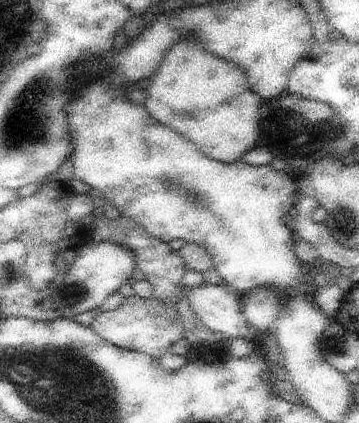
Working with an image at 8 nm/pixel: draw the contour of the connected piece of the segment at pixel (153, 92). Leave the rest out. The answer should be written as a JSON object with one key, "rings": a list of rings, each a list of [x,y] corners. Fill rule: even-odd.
{"rings":[[[191,37],[191,39],[179,39],[169,49],[163,65],[150,79],[144,105],[159,123],[190,139],[207,157],[221,163],[235,163],[235,161],[241,161],[243,155],[253,151],[259,143],[259,137],[261,137],[259,121],[261,121],[261,106],[264,102],[262,97],[255,91],[251,91],[248,86],[243,67],[217,57],[214,53],[207,51],[201,45],[201,41]]]}

